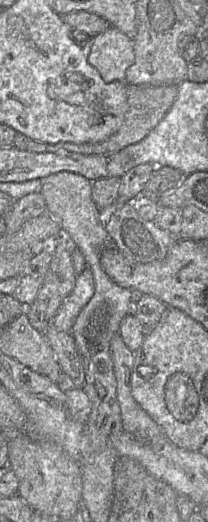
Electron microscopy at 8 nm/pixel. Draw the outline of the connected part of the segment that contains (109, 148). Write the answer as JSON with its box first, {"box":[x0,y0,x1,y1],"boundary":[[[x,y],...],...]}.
{"box":[28,84,178,155],"boundary":[[[157,84],[157,85],[127,85],[127,110],[121,127],[106,140],[96,143],[57,143],[48,144],[40,141],[30,140],[28,152],[34,153],[57,153],[64,150],[70,153],[85,155],[109,155],[119,152],[123,148],[136,144],[144,139],[163,119],[173,105],[178,95],[178,85]]]}

